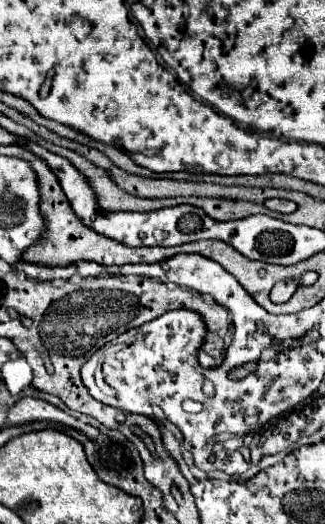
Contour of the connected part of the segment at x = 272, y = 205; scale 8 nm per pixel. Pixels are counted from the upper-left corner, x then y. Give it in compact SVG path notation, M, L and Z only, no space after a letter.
M268 199L264 205L276 213L294 213L296 211L296 203L286 201L286 199Z

